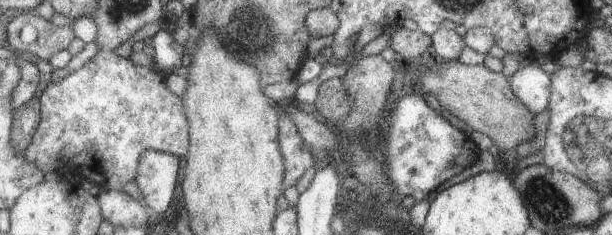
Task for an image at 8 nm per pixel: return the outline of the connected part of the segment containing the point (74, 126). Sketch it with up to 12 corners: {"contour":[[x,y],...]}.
{"contour":[[98,51],[50,83],[26,157],[122,193],[190,155],[166,73]]}

